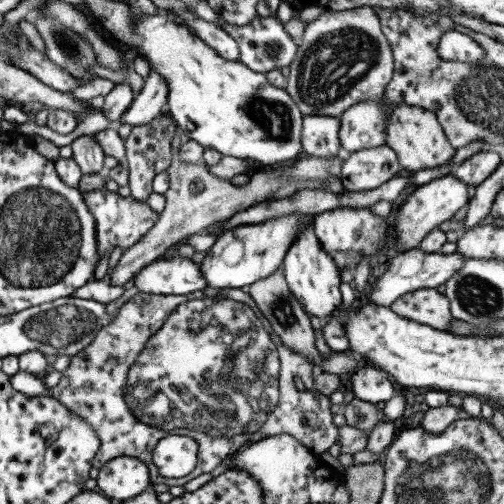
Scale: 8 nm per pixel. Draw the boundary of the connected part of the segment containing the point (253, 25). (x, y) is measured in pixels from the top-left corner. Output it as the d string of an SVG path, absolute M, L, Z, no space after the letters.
M273 17L257 18L246 26L234 26L228 22L214 22L228 32L239 47L239 60L254 72L269 73L271 70L290 66L295 59L297 46L294 40L285 32L282 22Z

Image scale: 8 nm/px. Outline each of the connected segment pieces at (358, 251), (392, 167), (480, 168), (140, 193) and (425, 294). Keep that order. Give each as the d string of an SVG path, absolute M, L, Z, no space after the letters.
M335 208L321 212L314 217L314 233L322 244L323 250L334 259L340 274L348 268L354 270L362 257L374 255L385 240L386 218L380 217L369 208Z
M380 145L345 154L340 182L345 192L378 188L400 170L398 154L388 145Z
M482 150L457 166L453 175L473 189L494 172L500 161L502 159L498 153Z
M168 110L148 124L132 126L128 138L124 140L126 149L126 166L129 169L129 186L131 195L140 202L146 202L152 194L152 179L156 174L167 170L172 162L172 137L175 137L177 124L172 120Z
M422 288L408 292L396 298L389 307L402 318L410 318L446 332L454 321L450 312L450 300L436 289Z

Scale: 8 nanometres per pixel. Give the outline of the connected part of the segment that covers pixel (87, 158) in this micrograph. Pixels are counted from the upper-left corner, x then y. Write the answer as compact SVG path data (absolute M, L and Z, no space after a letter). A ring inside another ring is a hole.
M94 133L80 135L72 141L70 148L72 149L71 157L76 161L83 175L104 170L104 149L98 143L98 139L94 137Z

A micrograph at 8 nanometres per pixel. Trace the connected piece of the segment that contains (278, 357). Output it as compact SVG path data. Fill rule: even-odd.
M206 287L204 290L196 290L185 295L164 295L148 294L140 290L119 308L115 318L110 322L104 322L94 340L86 345L80 352L71 357L69 366L62 372L59 383L50 389L50 396L58 399L66 408L78 414L88 425L92 425L98 433L99 450L94 456L93 468L100 469L114 458L120 456L132 456L138 458L148 469L152 484L166 484L168 487L183 486L201 474L211 473L229 455L244 448L249 442L257 441L269 436L279 434L290 434L298 442L301 442L306 449L320 456L323 452L336 445L336 438L339 435L339 427L334 424L333 413L330 411L330 400L321 392L316 390L314 384L317 369L312 364L312 360L306 360L304 354L292 352L288 346L280 340L279 336L272 330L272 325L262 311L258 308L254 299L247 293L246 289L226 289ZM172 431L191 436L198 441L199 451L197 455L196 469L183 478L173 481L166 481L164 476L159 474L158 468L153 464L152 451L160 439L168 436Z

